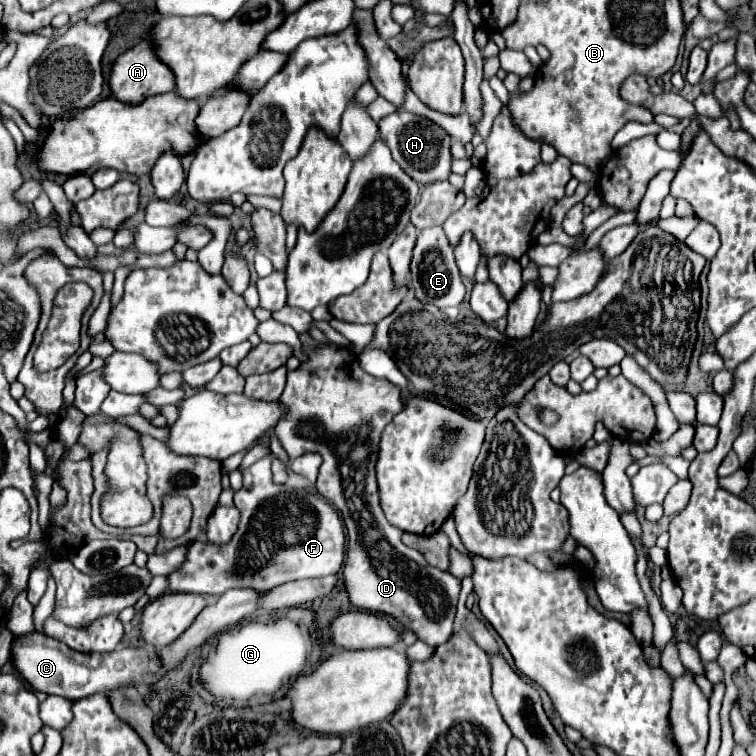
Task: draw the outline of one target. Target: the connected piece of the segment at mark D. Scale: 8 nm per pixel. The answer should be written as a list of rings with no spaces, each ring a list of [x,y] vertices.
[[[309,332],[301,334],[301,344],[309,360],[303,362],[297,370],[291,370],[287,374],[287,386],[279,398],[283,400],[283,404],[287,404],[287,416],[279,420],[279,424],[275,426],[275,434],[279,436],[289,458],[297,458],[307,452],[319,452],[323,456],[323,464],[317,476],[317,490],[335,508],[339,508],[339,514],[345,524],[347,562],[343,566],[343,578],[345,578],[345,588],[349,592],[349,600],[355,608],[367,608],[369,612],[381,612],[397,618],[407,628],[417,632],[419,640],[423,640],[431,648],[437,648],[445,644],[453,634],[455,576],[429,566],[421,552],[401,542],[403,532],[393,524],[389,524],[381,510],[377,476],[375,476],[375,464],[379,458],[379,440],[383,428],[403,408],[401,388],[387,380],[379,380],[367,374],[361,368],[359,358],[355,358],[347,348],[341,348],[331,342],[329,344],[317,342],[309,336]]]

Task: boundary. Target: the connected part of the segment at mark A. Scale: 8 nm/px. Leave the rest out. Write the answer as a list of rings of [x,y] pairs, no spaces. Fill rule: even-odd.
[[[145,38],[137,46],[129,48],[125,54],[121,54],[115,60],[109,84],[111,84],[111,92],[117,100],[129,102],[129,104],[139,104],[147,96],[157,96],[157,94],[171,92],[175,88],[175,74],[171,72],[171,68],[167,68],[167,64],[163,64],[159,60],[155,42],[151,38]]]

